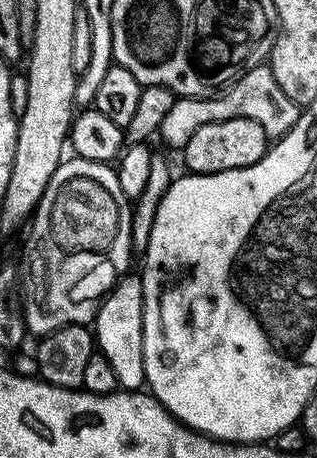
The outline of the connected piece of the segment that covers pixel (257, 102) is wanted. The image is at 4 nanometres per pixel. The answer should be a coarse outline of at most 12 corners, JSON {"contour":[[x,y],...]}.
{"contour":[[269,65],[217,96],[177,97],[160,138],[184,148],[204,124],[256,120],[267,139],[292,129],[298,103]]}

